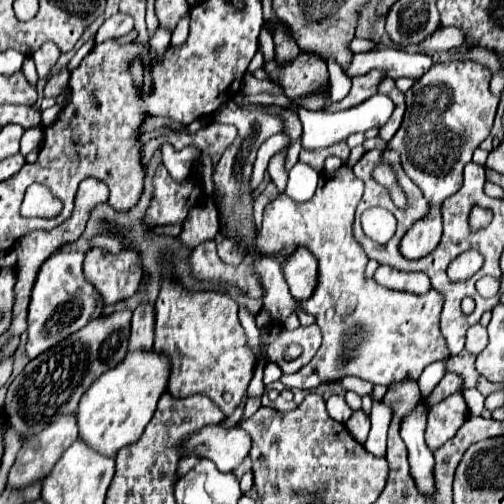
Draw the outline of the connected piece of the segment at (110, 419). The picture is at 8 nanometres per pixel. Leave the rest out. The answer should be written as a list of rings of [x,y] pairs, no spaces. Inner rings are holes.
[[[154,348],[128,352],[114,370],[102,374],[102,378],[98,378],[98,382],[94,382],[82,396],[76,412],[80,438],[104,456],[114,456],[120,448],[134,444],[150,422],[160,396],[166,392],[168,376],[170,358],[164,352],[156,352]]]

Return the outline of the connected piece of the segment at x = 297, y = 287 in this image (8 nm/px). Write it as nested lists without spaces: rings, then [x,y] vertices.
[[[298,248],[290,260],[282,264],[282,268],[294,298],[306,300],[314,294],[314,286],[318,284],[318,260],[310,254],[310,250]]]

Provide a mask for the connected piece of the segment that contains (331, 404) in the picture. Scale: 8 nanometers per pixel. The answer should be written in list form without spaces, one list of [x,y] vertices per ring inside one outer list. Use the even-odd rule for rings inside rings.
[[[330,396],[330,398],[326,400],[326,408],[328,408],[330,418],[336,420],[336,422],[340,422],[340,424],[346,424],[348,418],[352,416],[352,410],[350,410],[350,406],[344,402],[342,396]]]

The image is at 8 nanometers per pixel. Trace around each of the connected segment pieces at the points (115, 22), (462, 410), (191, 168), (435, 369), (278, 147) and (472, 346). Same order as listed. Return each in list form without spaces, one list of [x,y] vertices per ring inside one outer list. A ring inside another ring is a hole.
[[[118,12],[118,14],[110,16],[108,20],[104,20],[100,30],[96,32],[96,44],[104,42],[108,38],[120,38],[120,36],[128,34],[128,30],[132,30],[132,28],[134,28],[134,18],[124,12]]]
[[[452,394],[450,398],[438,402],[438,406],[430,408],[428,426],[426,426],[426,444],[430,450],[446,444],[468,418],[468,408],[462,394]]]
[[[164,146],[162,158],[168,174],[176,182],[184,182],[190,174],[196,172],[198,166],[198,150],[194,146],[186,146],[182,150],[172,150],[172,146]]]
[[[434,362],[426,366],[422,376],[418,378],[418,388],[422,388],[422,398],[426,398],[430,390],[434,390],[434,386],[442,380],[442,376],[444,376],[444,362]]]
[[[276,134],[270,136],[258,149],[257,158],[254,162],[254,170],[252,170],[252,180],[250,180],[250,188],[252,192],[258,190],[260,182],[264,180],[264,172],[268,168],[268,162],[274,154],[282,152],[286,146],[290,144],[290,138],[286,134]]]
[[[474,324],[466,336],[466,350],[472,354],[480,354],[488,344],[488,334],[482,324]]]

